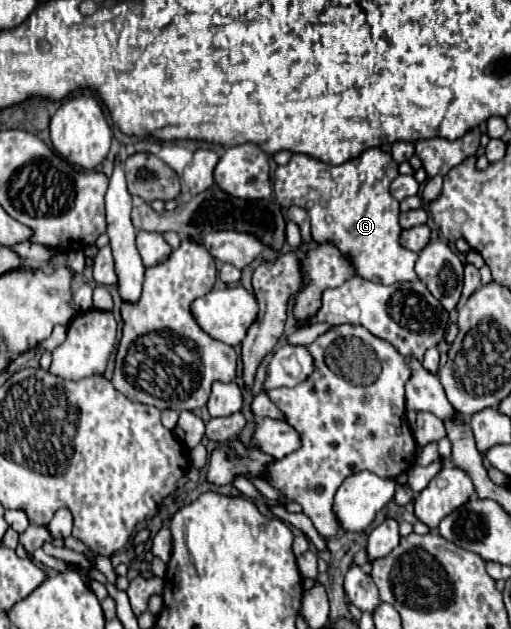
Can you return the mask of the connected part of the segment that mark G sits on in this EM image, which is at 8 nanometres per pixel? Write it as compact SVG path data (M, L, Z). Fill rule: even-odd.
M368 148L358 158L352 158L338 166L326 164L322 160L314 160L312 156L306 156L306 154L294 154L286 166L276 168L274 194L276 194L276 202L284 208L290 208L290 206L304 208L312 218L312 240L316 244L326 242L326 240L336 242L336 246L344 254L352 256L358 276L362 276L370 282L394 284L394 282L418 278L414 272L418 254L402 248L398 242L398 236L402 232L402 228L398 224L400 202L394 200L390 194L390 182L396 176L398 176L398 164L392 160L392 156L388 152L382 152L380 148Z

